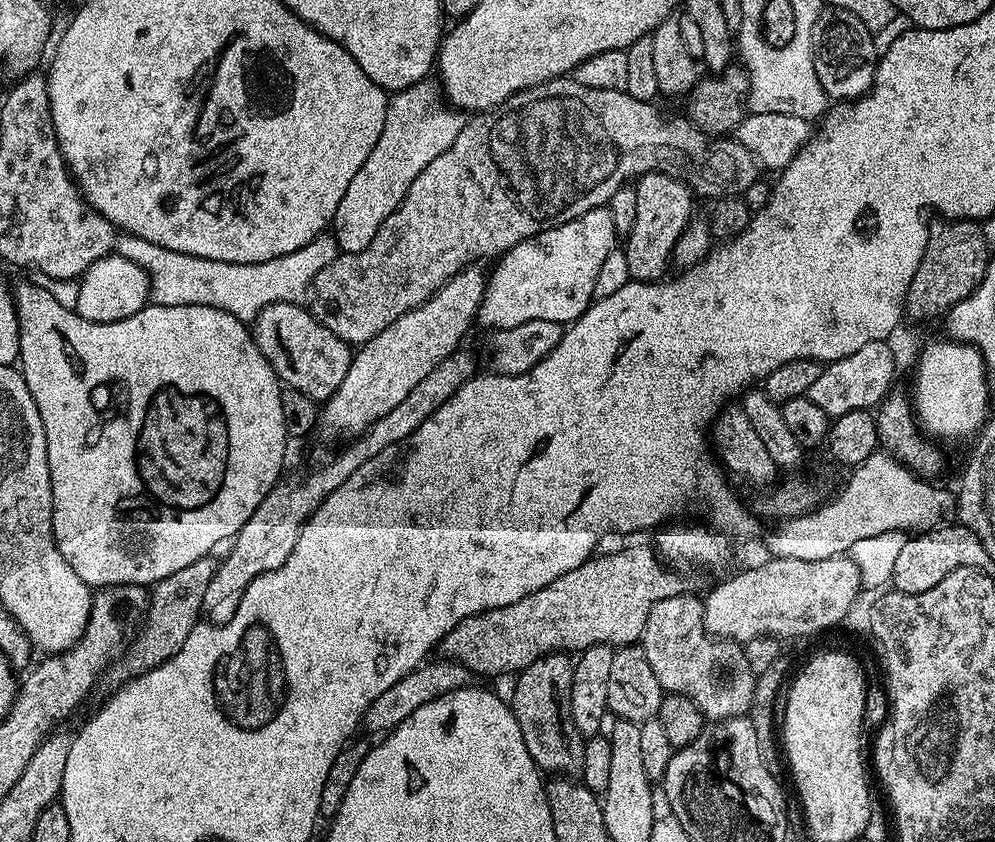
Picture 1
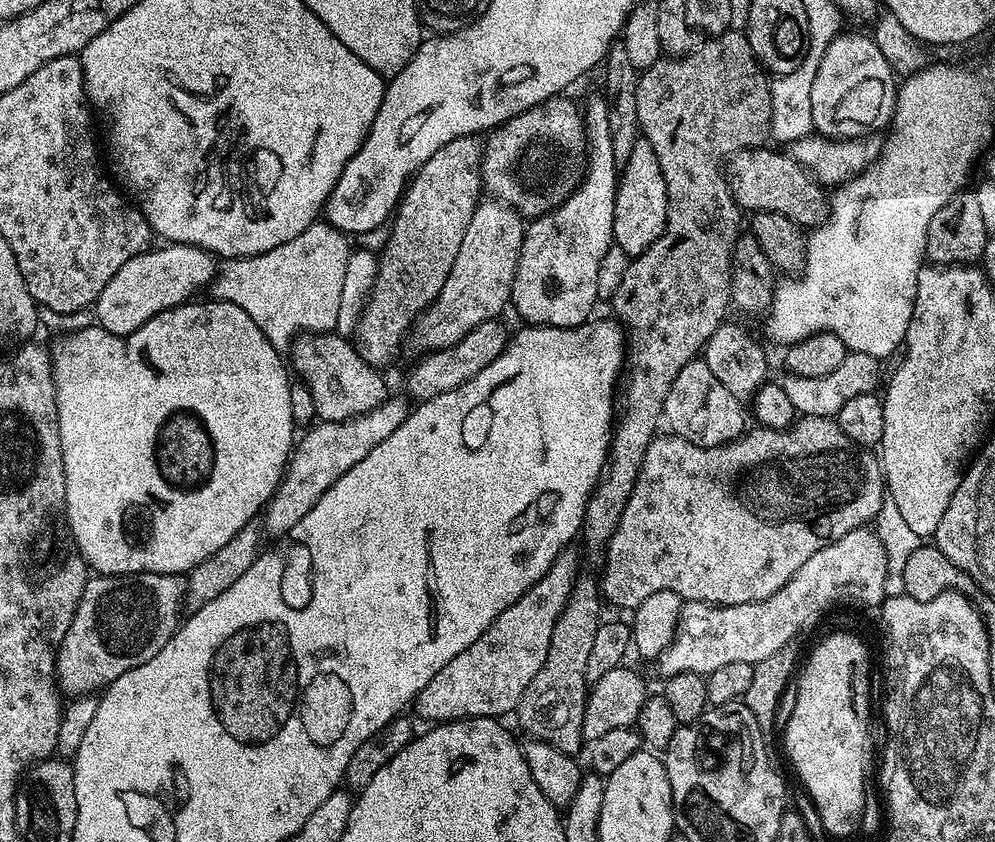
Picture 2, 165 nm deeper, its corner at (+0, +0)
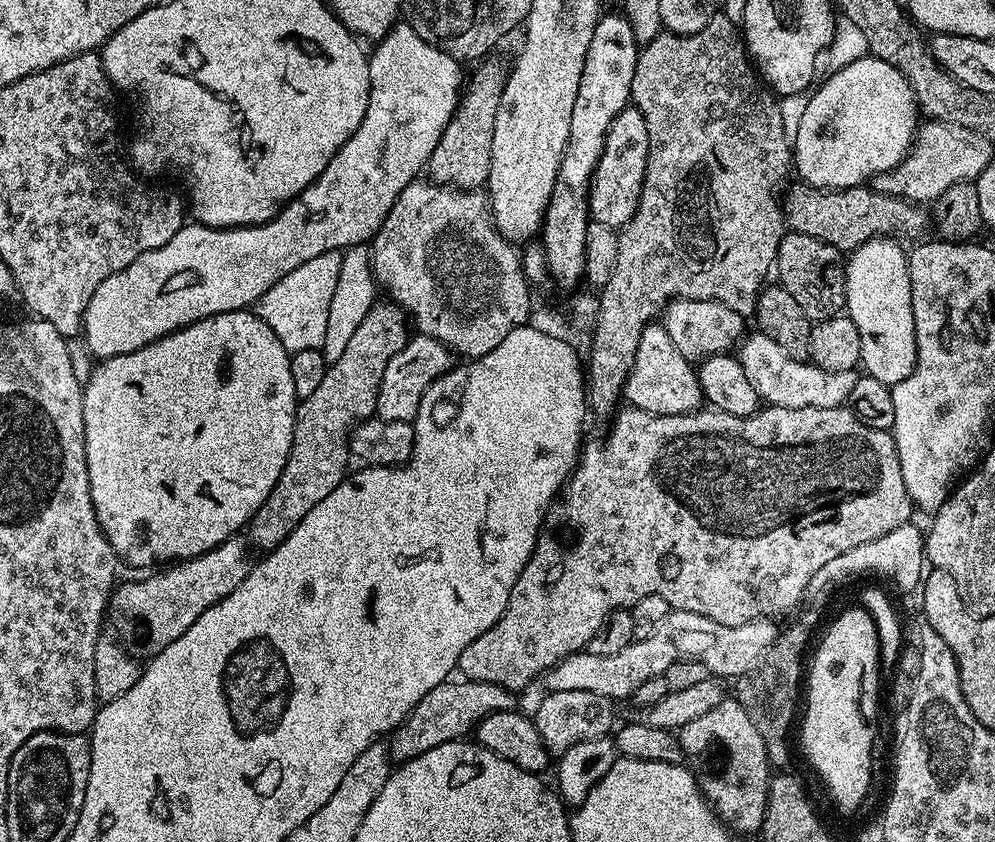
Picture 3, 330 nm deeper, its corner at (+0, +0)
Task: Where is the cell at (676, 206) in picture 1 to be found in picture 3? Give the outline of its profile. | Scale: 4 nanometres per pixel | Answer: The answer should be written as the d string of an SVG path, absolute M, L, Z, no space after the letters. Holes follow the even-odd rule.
M634 106L624 108L610 126L602 158L598 162L595 175L592 176L588 210L595 223L619 230L634 218L642 198L649 150L650 134L646 134L646 118Z

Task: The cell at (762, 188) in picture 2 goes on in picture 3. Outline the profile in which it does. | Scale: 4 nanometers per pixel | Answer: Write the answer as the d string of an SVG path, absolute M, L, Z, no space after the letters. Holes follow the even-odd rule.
M796 182L790 188L787 189L788 197L782 200L787 227L793 232L801 232L802 235L829 243L844 254L851 254L858 246L870 242L876 236L916 236L930 224L929 213L925 209L923 212L919 203L902 200L899 196L887 196L872 186L825 190Z

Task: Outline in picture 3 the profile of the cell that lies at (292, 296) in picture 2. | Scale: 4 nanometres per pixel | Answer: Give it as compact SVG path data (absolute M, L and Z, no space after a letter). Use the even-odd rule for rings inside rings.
M343 251L318 254L310 262L302 262L290 274L278 278L266 294L257 300L254 311L257 316L278 334L285 350L291 354L298 350L323 349L326 342L326 326L330 322L330 301L334 299L334 289L338 287L338 273L342 270Z

